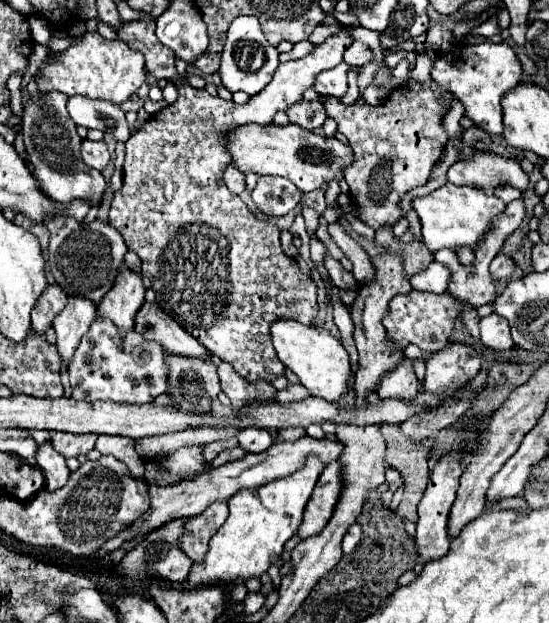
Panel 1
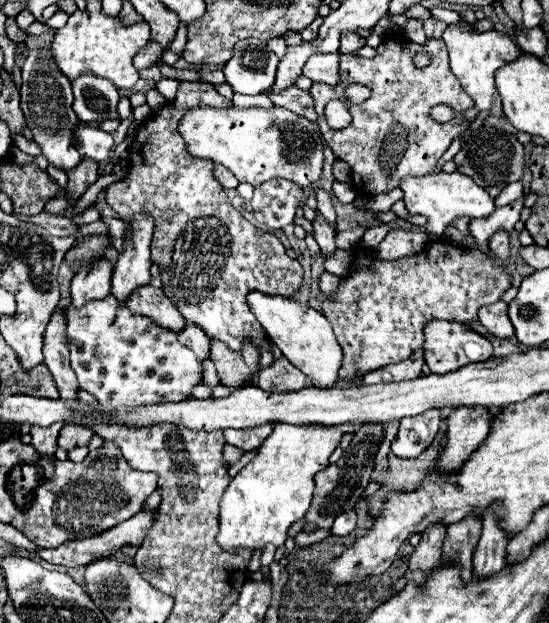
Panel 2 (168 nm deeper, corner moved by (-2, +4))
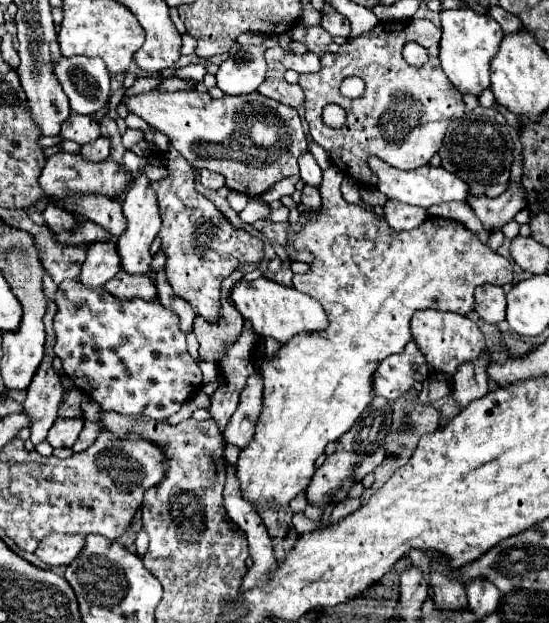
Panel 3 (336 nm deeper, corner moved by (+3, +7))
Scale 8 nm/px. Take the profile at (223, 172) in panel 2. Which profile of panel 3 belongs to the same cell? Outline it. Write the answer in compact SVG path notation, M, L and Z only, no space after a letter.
M201 169L199 171L199 181L207 189L215 189L217 191L217 189L223 187L223 177L219 177L217 173L211 173L209 169Z

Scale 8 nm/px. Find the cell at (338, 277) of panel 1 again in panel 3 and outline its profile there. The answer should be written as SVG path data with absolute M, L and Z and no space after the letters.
M305 185L305 187L303 187L303 197L301 197L301 201L303 201L303 205L307 205L311 211L319 209L319 205L321 205L319 189L315 189L315 187L311 187L311 185Z

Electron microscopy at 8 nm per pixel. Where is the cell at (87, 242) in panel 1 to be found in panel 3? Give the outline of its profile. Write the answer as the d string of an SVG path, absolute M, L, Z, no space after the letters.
M99 137L97 141L83 145L81 155L87 159L93 159L93 161L103 161L109 157L109 151L111 151L111 141L107 137Z

